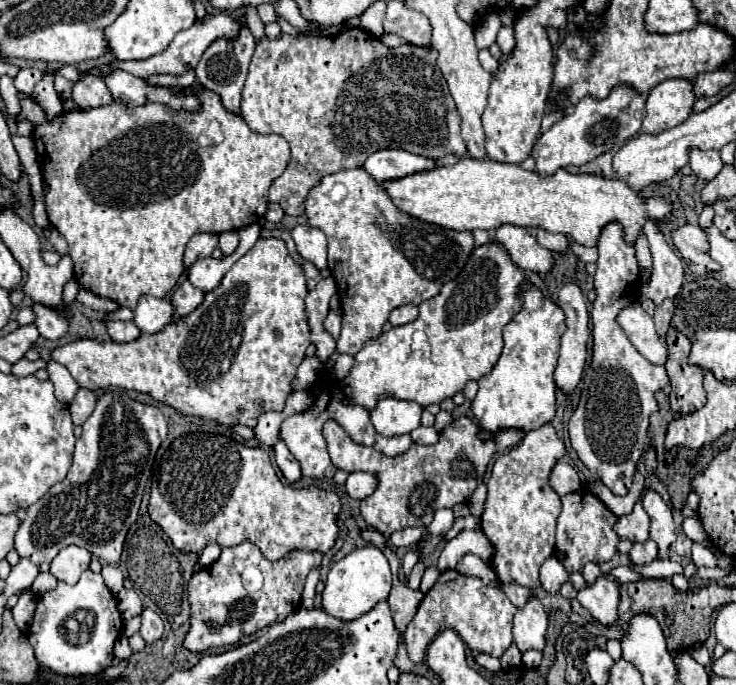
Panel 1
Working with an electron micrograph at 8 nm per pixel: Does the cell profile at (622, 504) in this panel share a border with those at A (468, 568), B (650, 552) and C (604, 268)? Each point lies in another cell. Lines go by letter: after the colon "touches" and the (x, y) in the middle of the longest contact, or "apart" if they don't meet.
A: apart
B: apart
C: touches (610, 489)

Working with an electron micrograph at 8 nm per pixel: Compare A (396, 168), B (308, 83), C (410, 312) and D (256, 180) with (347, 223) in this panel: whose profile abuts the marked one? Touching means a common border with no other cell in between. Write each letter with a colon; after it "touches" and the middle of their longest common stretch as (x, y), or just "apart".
A: touches (370, 175)
B: touches (322, 178)
C: touches (401, 306)
D: apart

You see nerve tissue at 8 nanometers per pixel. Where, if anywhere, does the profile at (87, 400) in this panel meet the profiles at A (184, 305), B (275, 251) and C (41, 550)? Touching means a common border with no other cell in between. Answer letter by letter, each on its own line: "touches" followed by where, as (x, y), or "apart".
A: apart
B: touches (87, 388)
C: touches (91, 412)

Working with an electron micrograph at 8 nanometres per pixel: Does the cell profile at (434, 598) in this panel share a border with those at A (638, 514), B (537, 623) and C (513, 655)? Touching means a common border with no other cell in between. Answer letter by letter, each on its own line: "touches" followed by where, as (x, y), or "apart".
A: apart
B: touches (511, 626)
C: touches (505, 650)

